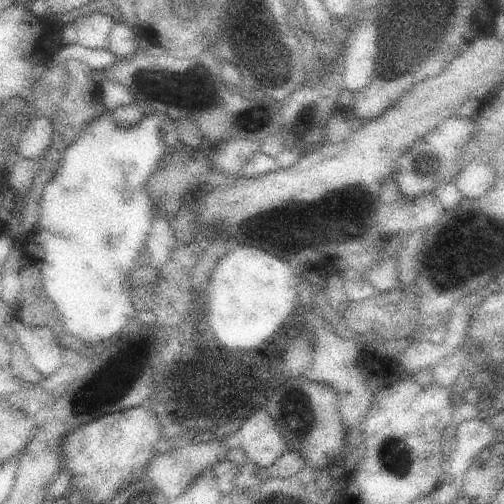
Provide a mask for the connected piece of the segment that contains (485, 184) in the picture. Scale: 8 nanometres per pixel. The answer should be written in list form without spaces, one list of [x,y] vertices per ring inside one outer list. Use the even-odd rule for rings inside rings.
[[[477,160],[475,166],[461,166],[455,178],[455,184],[461,190],[463,198],[479,200],[495,184],[495,168],[489,166],[489,162]]]

